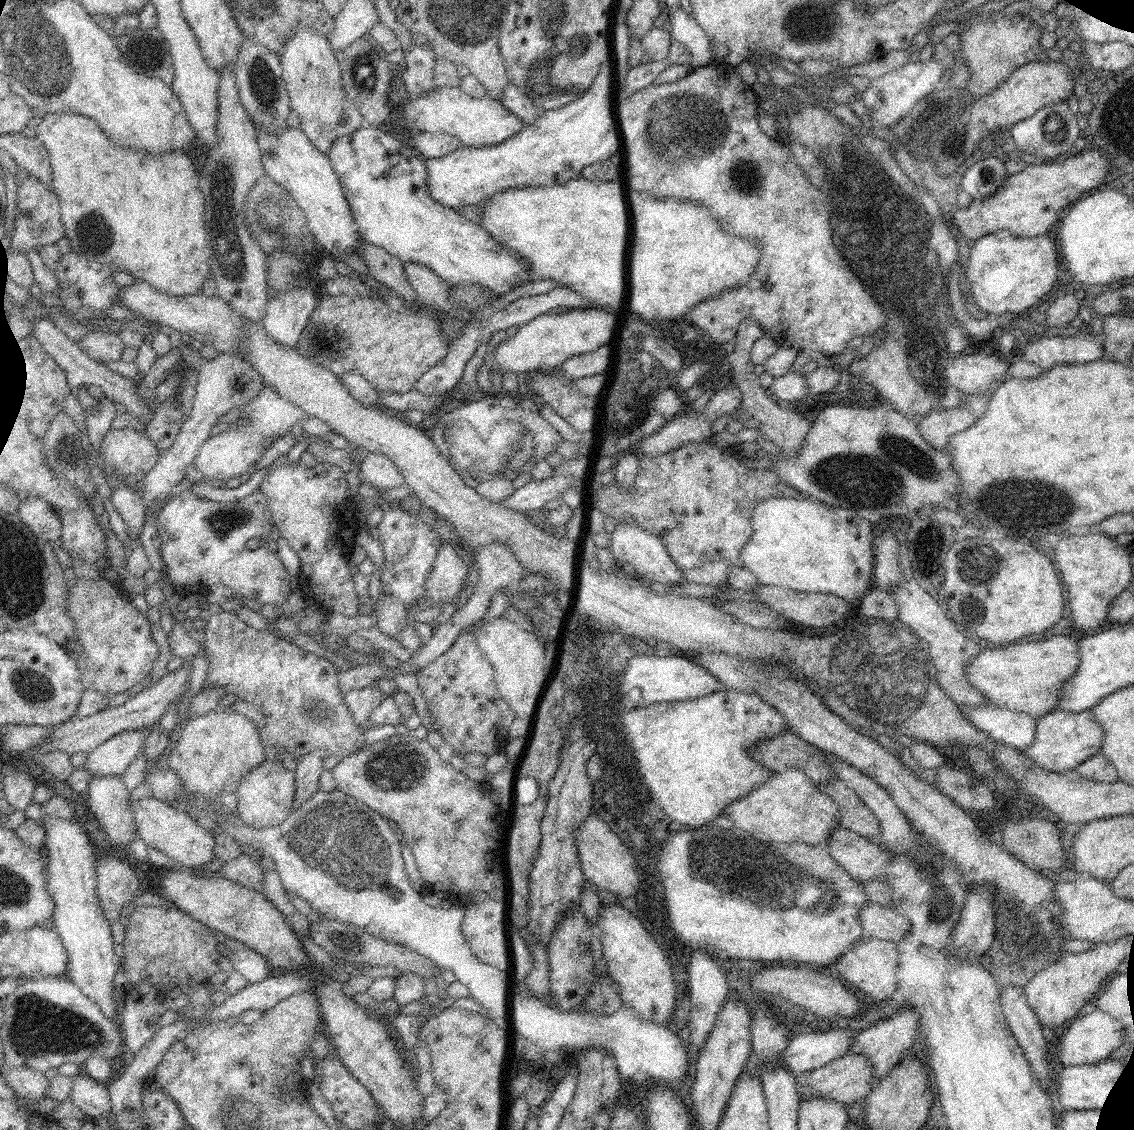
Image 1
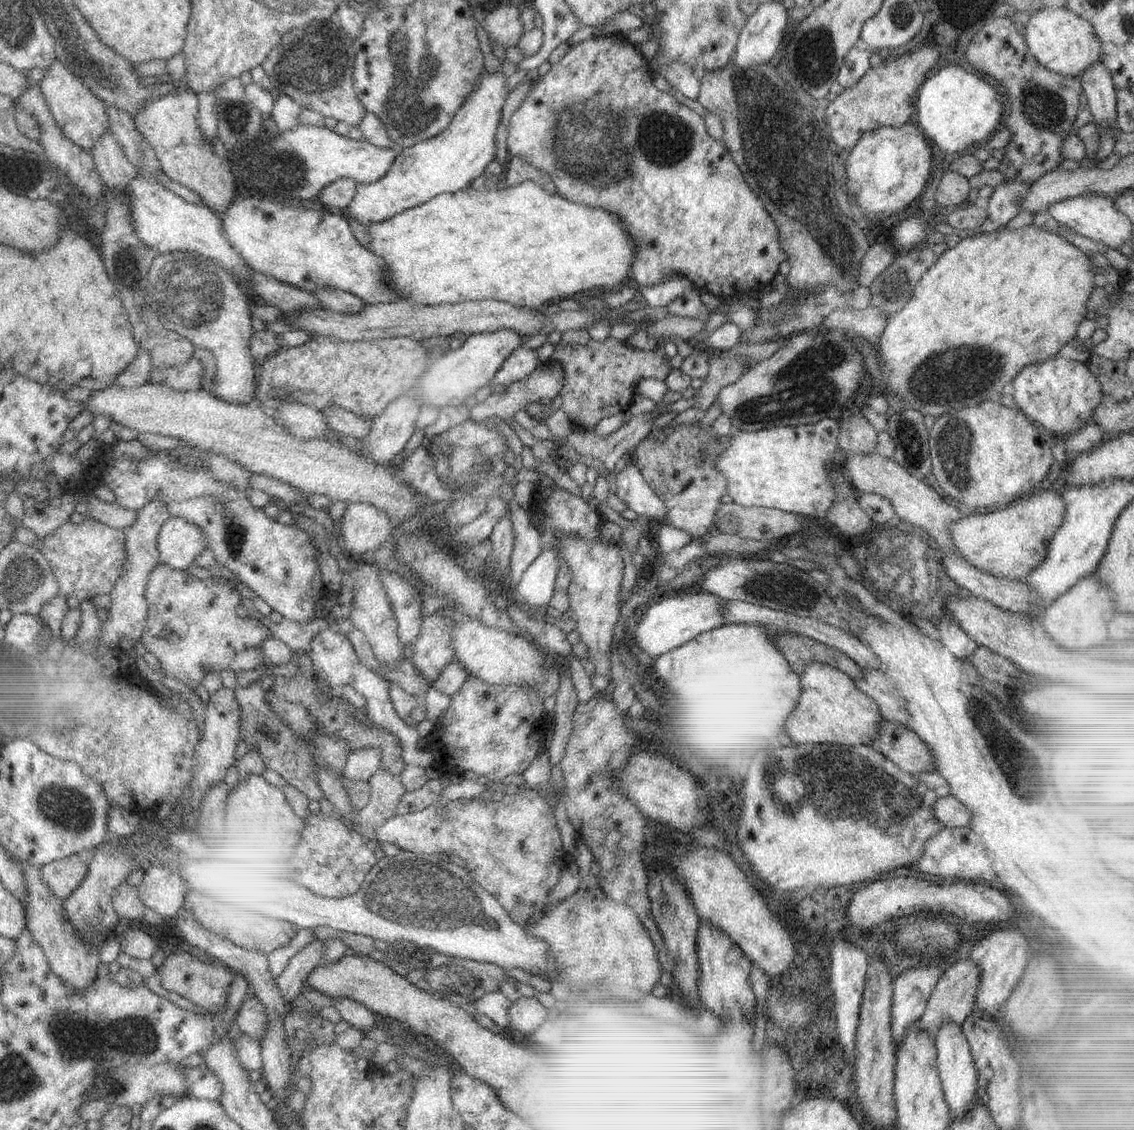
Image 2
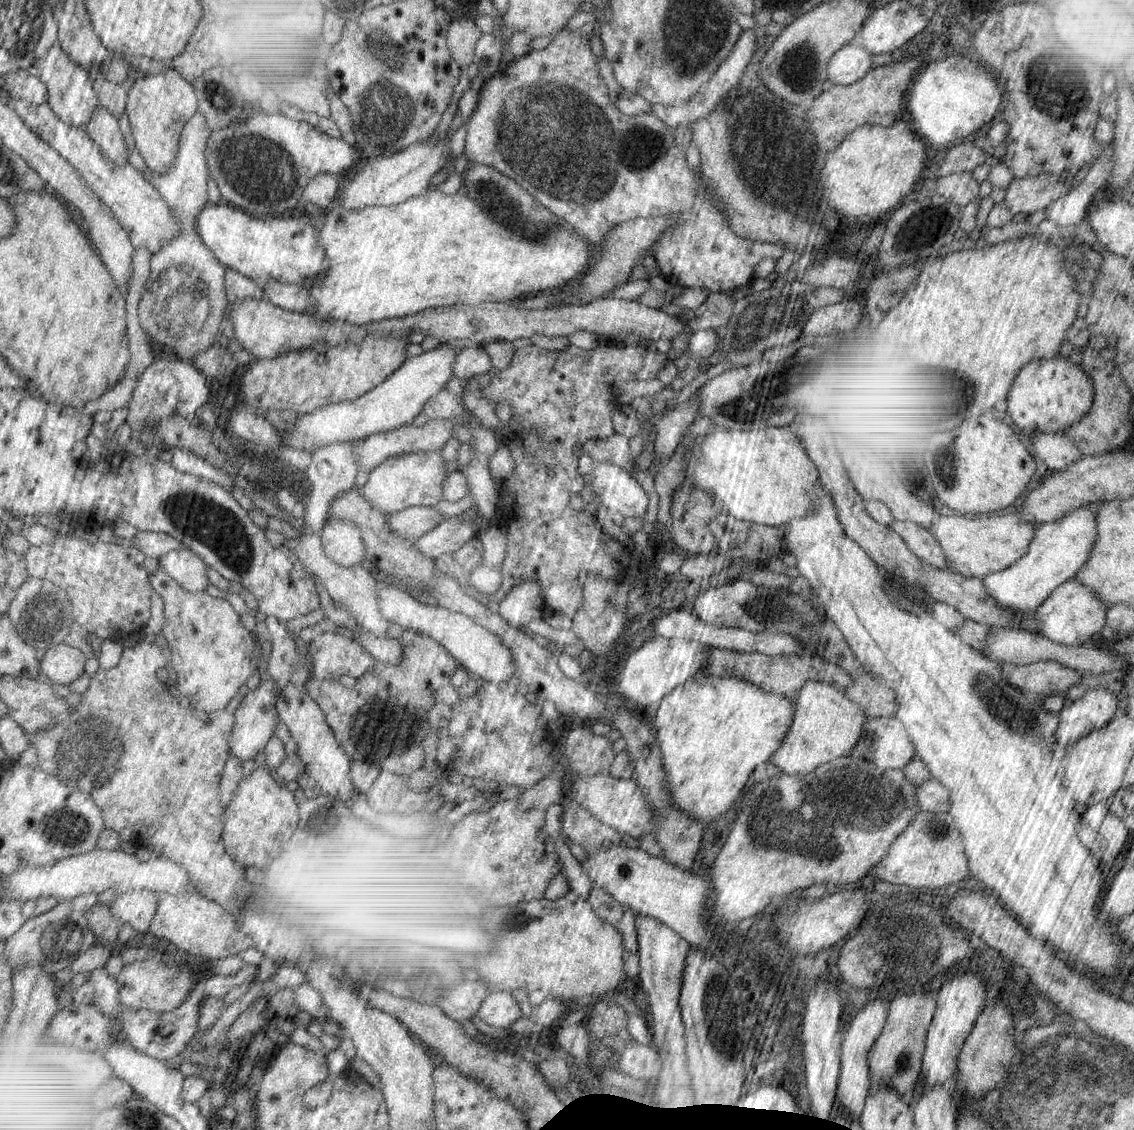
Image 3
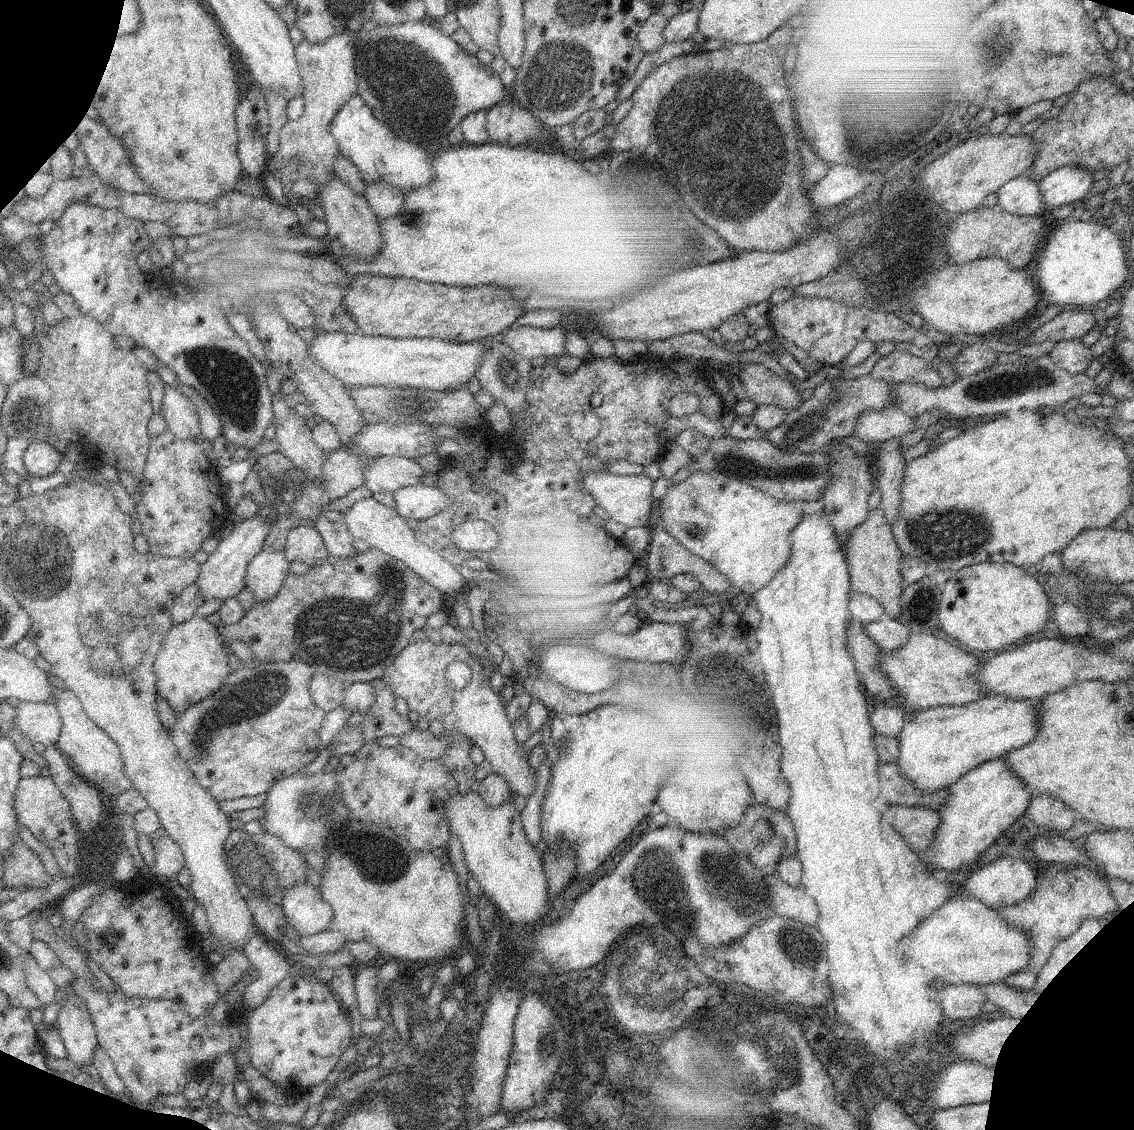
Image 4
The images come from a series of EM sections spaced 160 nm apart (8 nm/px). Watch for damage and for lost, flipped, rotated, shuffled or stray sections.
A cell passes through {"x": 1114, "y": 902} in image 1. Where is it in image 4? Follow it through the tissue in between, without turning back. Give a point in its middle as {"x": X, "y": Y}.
{"x": 967, "y": 942}

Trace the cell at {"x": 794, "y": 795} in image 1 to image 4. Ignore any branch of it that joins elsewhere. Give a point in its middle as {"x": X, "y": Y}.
{"x": 706, "y": 791}

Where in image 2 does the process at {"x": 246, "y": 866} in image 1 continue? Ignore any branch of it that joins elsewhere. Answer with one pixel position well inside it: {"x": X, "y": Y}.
{"x": 291, "y": 983}

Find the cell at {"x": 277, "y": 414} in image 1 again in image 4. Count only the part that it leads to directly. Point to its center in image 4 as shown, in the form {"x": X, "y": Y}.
{"x": 182, "y": 418}

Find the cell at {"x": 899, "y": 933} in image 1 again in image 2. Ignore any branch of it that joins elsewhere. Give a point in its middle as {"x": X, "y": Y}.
{"x": 951, "y": 813}

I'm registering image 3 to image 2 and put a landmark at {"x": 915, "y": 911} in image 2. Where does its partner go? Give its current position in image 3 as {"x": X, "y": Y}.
{"x": 897, "y": 918}

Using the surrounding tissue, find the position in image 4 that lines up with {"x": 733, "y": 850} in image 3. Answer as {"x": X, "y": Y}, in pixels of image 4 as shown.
{"x": 611, "y": 886}

